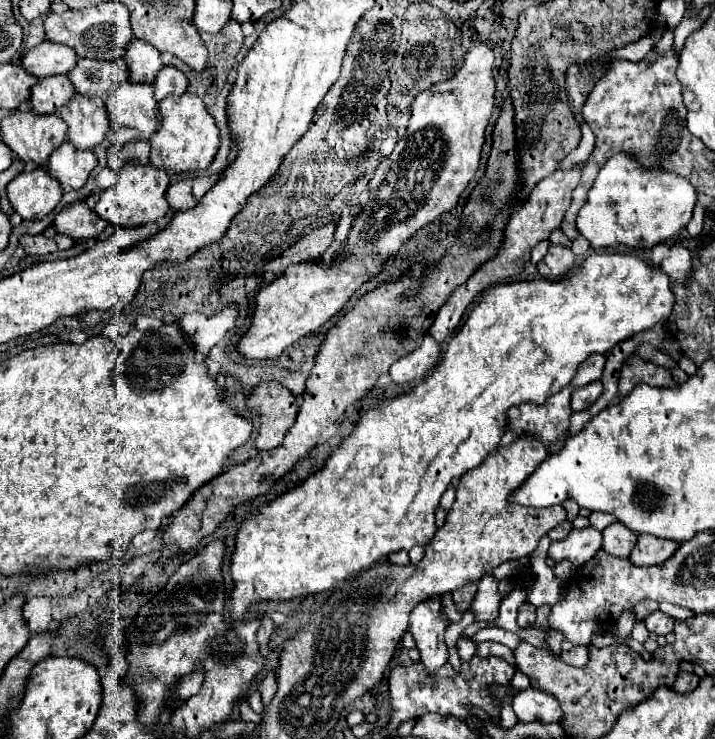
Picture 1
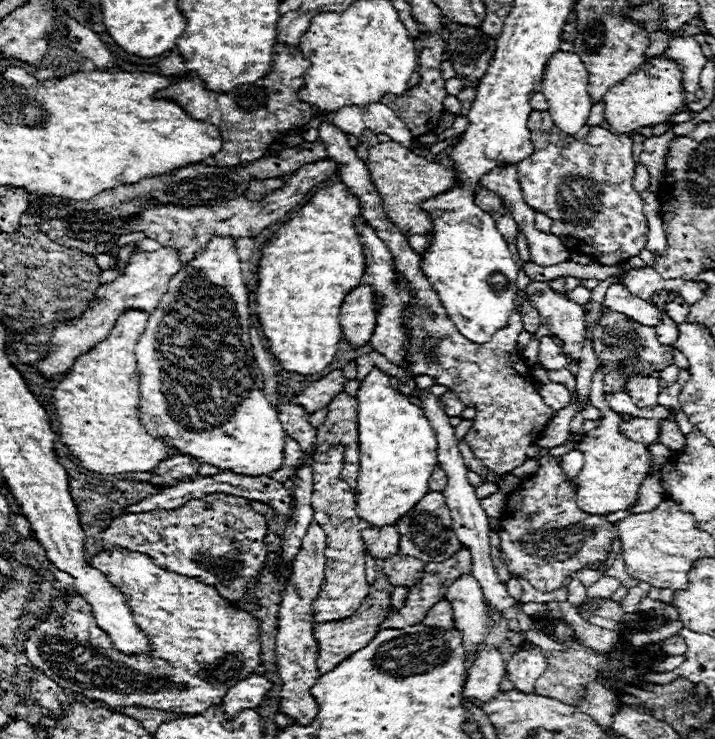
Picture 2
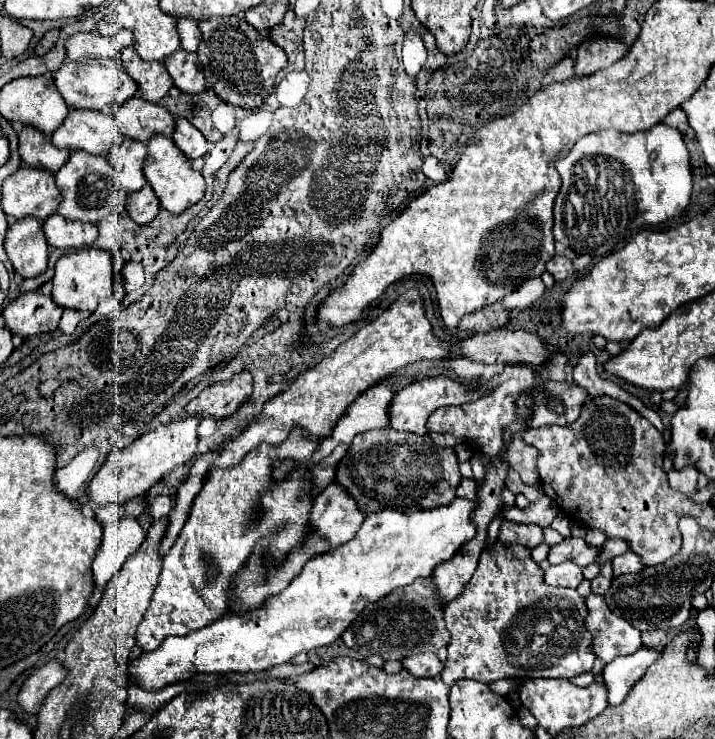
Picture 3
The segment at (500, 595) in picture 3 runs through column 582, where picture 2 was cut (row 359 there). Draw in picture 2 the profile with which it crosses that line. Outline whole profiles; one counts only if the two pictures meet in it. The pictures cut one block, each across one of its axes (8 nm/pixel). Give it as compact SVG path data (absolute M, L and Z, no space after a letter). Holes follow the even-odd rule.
M606 310L602 318L598 320L596 328L592 330L592 342L594 342L594 352L598 356L600 368L604 370L604 392L624 392L624 382L618 378L618 374L612 370L612 366L624 362L630 370L640 368L640 370L664 370L666 366L674 364L672 358L672 346L664 346L656 340L656 332L652 326L642 326L618 312Z

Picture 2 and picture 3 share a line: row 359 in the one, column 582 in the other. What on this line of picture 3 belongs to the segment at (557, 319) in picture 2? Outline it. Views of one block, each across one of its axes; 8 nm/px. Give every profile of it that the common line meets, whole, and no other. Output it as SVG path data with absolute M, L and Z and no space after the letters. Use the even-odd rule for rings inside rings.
M564 562L564 564L556 564L550 566L544 572L544 580L552 586L568 586L568 588L576 588L584 576L582 576L582 568L578 564L572 562Z

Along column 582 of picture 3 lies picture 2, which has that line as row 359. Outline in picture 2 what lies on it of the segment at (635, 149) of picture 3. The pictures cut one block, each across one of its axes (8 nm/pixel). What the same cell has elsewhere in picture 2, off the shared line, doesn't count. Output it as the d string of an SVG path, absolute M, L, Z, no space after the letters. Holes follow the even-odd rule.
M214 236L208 246L196 252L194 258L168 282L166 294L150 314L136 344L140 420L152 436L168 438L178 454L196 458L200 464L212 464L222 472L242 476L268 476L282 466L286 434L276 412L264 398L264 392L256 388L248 290L242 280L240 264L236 242L230 236Z

